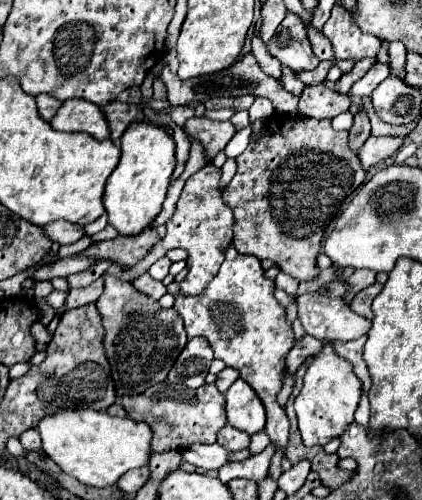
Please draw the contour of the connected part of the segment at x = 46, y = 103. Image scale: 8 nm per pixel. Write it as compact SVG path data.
M39 94L39 96L35 96L35 102L37 102L37 110L39 110L41 118L47 120L47 122L53 118L53 114L55 114L55 112L59 110L59 106L61 106L61 102L59 102L57 98L49 96L49 94Z

